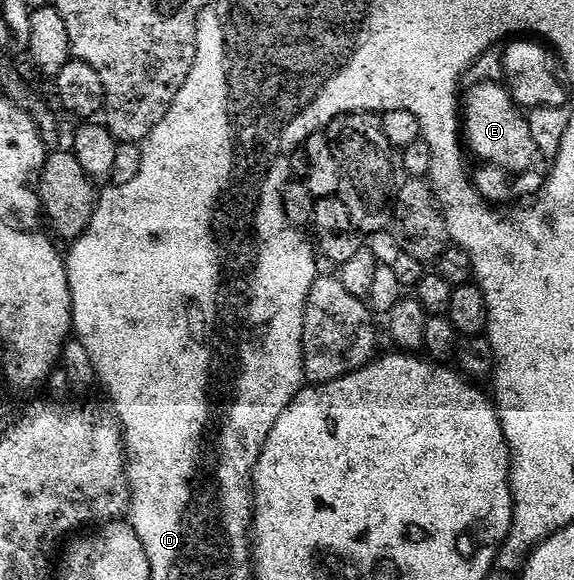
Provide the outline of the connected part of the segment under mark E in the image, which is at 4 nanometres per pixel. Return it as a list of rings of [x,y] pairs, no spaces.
[[[498,81],[479,82],[464,95],[461,125],[466,147],[479,158],[509,170],[511,174],[536,167],[539,153],[533,142],[526,117],[520,112],[509,91]]]

